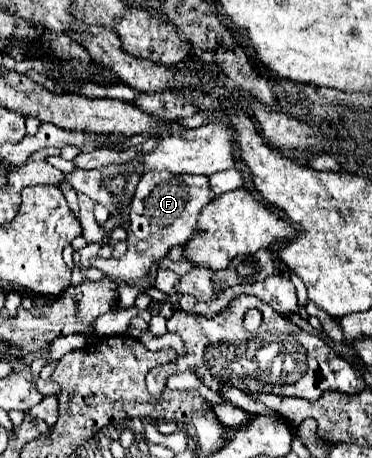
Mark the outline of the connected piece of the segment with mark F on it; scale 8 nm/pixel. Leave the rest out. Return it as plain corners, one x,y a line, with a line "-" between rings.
151,170
143,174
129,210
131,228
127,230
127,252
121,258
93,258
91,266
103,270
109,278
137,280
145,276
151,264
165,256
165,250
173,248
175,244
189,242
195,236
197,218
213,198
215,194
211,190
209,176
169,174
167,170

